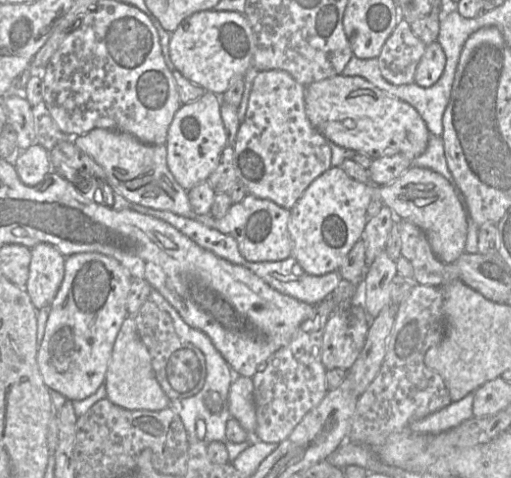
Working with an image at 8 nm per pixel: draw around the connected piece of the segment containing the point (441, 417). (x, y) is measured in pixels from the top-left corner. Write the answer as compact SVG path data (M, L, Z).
M475 392L457 402L452 402L443 409L425 418L412 422L408 428L416 433L437 434L457 427L473 417L473 400Z

